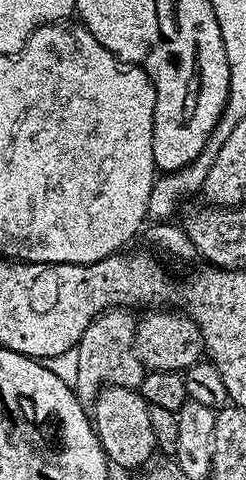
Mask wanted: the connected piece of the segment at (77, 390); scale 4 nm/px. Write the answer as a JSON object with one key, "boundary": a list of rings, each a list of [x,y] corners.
{"boundary":[[[115,307],[96,316],[88,329],[84,329],[76,348],[78,368],[76,381],[72,384],[75,395],[83,405],[93,404],[94,398],[105,386],[141,388],[147,370],[138,360],[136,332],[139,320],[134,319],[134,314],[133,310],[125,307]]]}

